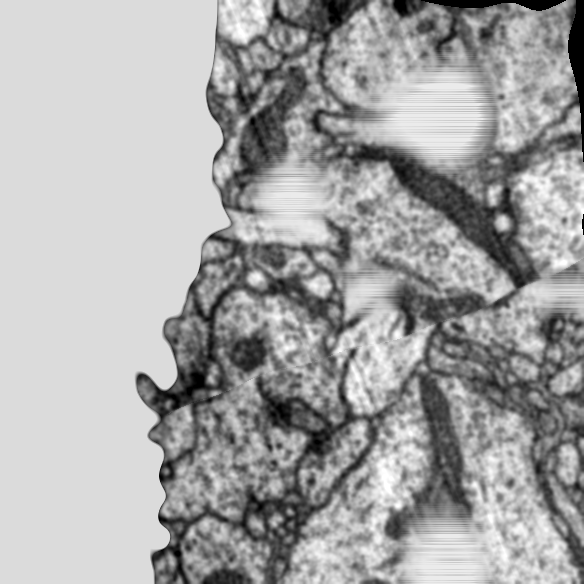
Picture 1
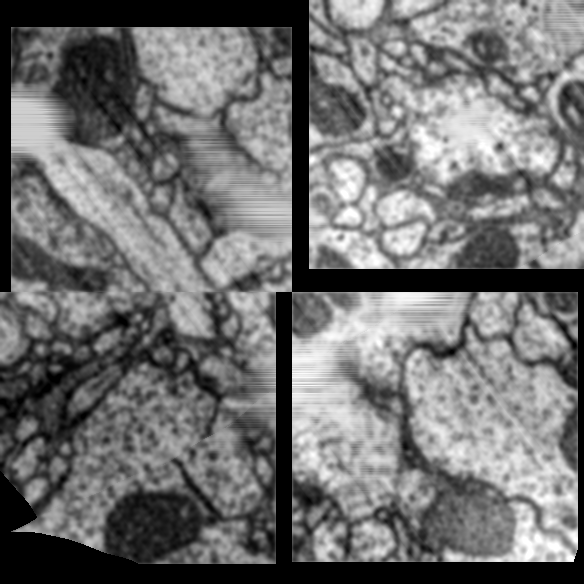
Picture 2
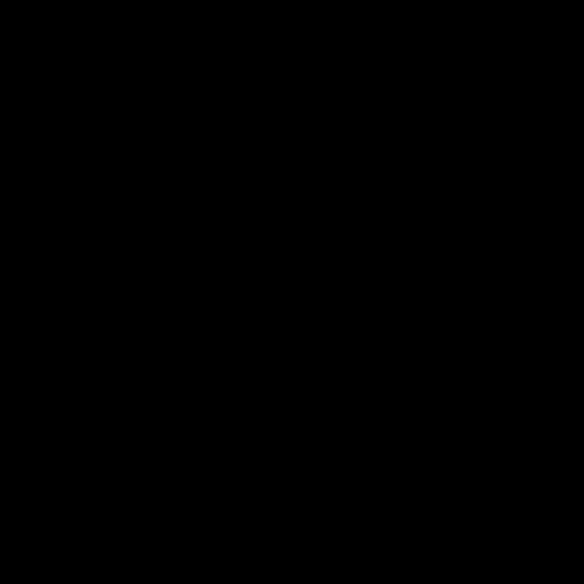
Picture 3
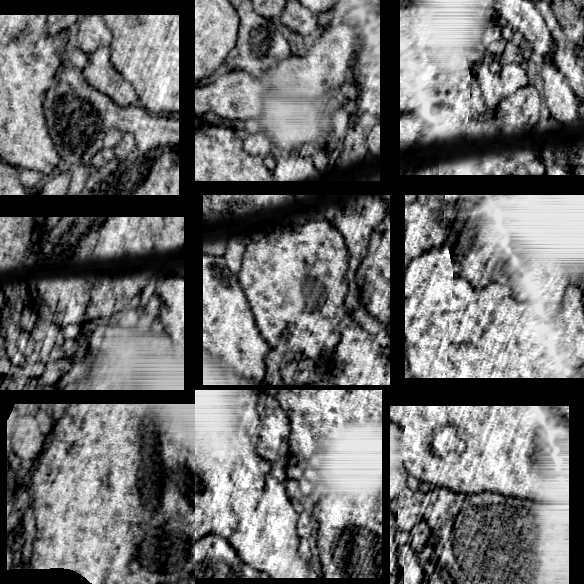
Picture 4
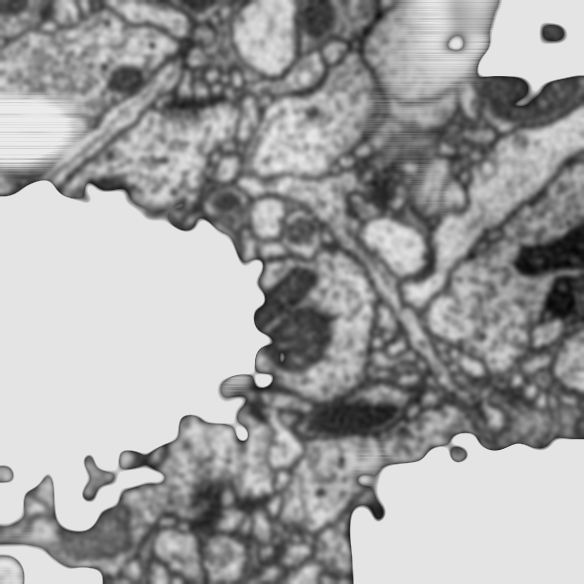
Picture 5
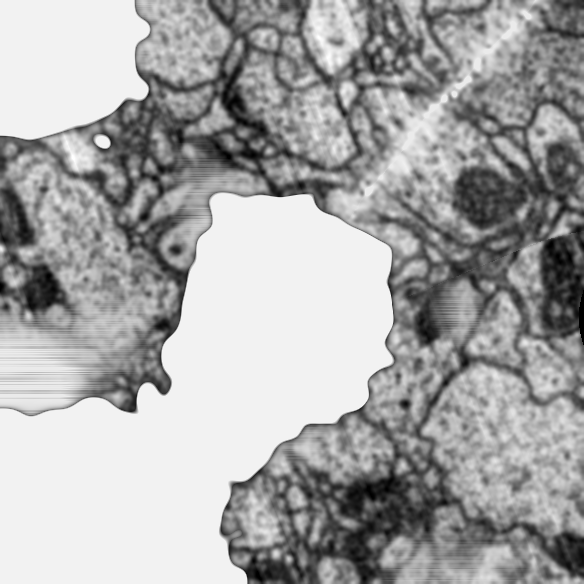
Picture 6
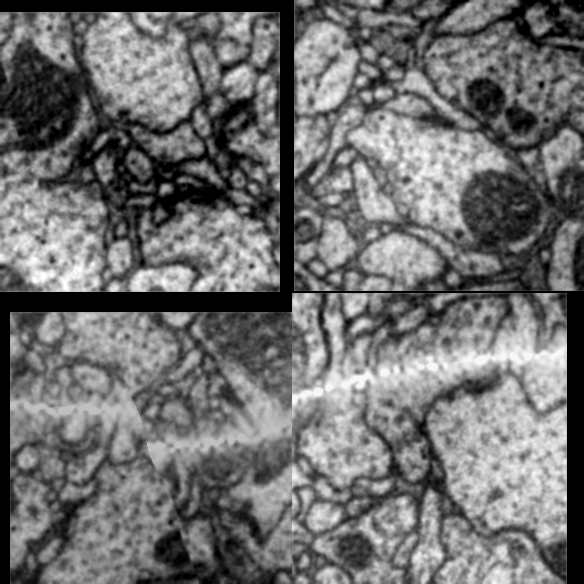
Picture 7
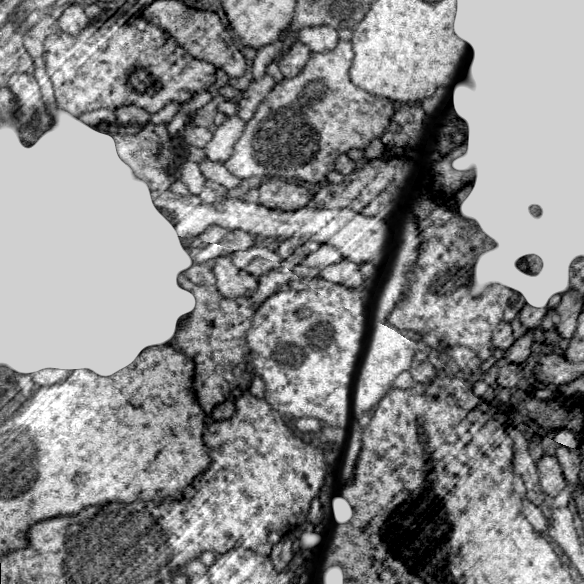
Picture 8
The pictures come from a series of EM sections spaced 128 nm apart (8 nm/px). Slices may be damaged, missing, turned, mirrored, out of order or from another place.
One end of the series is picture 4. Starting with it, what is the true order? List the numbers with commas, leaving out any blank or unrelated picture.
4, 1, 8, 2, 5, 6, 7

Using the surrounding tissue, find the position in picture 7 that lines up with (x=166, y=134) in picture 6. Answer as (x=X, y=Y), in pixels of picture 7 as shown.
(x=146, y=177)

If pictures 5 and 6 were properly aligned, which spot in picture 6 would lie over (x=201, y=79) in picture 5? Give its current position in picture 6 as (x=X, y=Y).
(x=403, y=65)

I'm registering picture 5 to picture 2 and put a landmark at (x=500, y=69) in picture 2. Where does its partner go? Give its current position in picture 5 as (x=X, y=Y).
(x=118, y=103)

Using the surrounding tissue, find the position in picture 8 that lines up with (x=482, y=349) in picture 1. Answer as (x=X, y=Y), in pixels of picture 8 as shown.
(x=429, y=341)

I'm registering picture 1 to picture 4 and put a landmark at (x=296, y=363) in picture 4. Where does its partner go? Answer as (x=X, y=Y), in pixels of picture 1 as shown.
(x=301, y=416)

